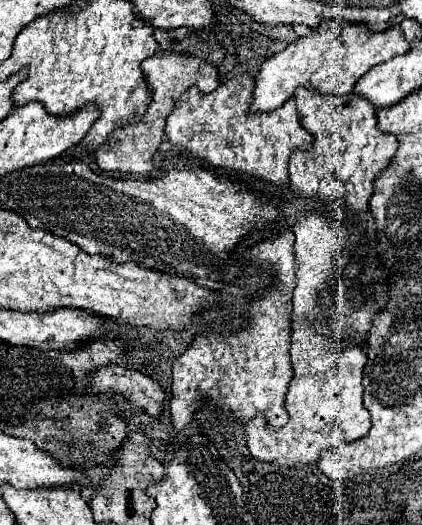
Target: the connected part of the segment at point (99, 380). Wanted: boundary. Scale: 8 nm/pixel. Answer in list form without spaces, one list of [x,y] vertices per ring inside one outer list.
[[[108,365],[108,369],[102,369],[96,373],[96,377],[90,377],[90,381],[96,385],[96,389],[118,391],[146,409],[150,409],[154,403],[162,403],[166,397],[162,387],[152,377],[138,371],[128,371],[120,365]]]

